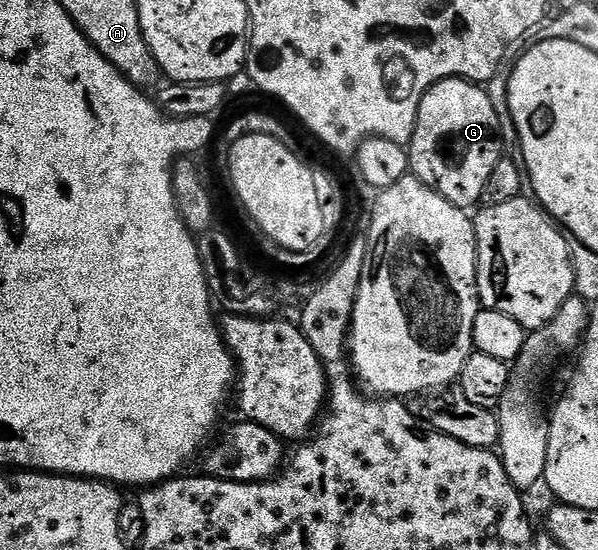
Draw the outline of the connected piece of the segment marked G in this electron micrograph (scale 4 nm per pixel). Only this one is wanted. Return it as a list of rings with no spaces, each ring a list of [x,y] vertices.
[[[446,77],[423,96],[409,146],[409,169],[433,191],[449,199],[449,203],[453,203],[458,209],[474,210],[482,202],[485,183],[489,183],[489,177],[493,175],[499,158],[504,153],[497,111],[493,111],[493,103],[482,84],[465,81],[462,77]]]

